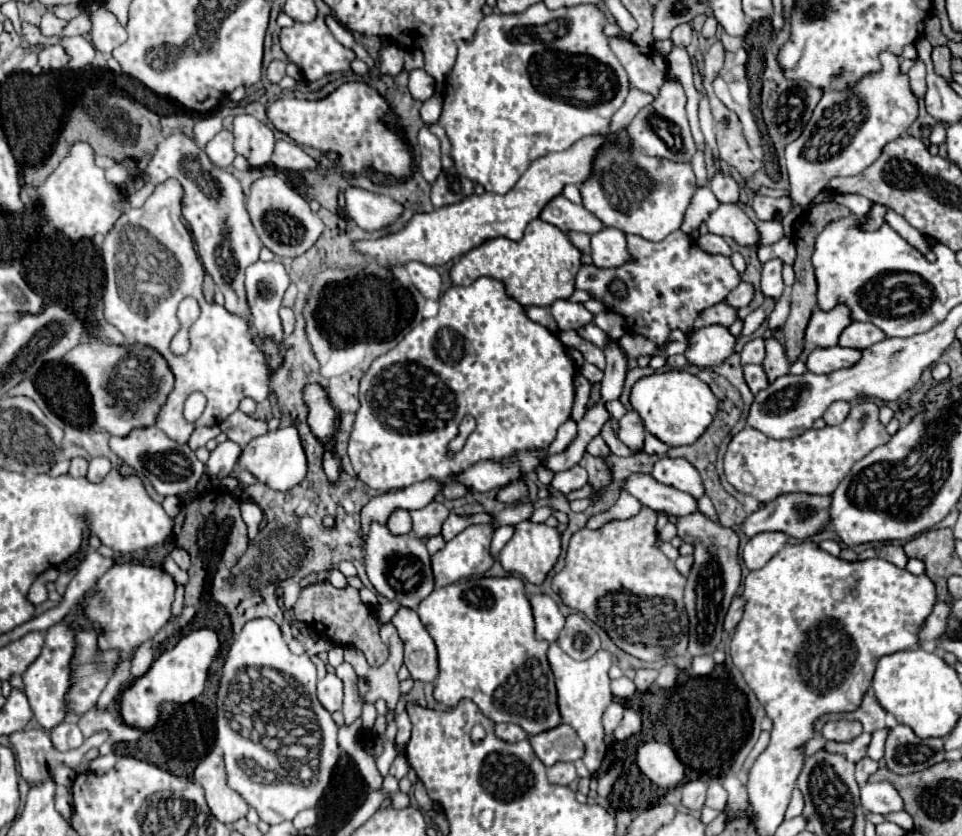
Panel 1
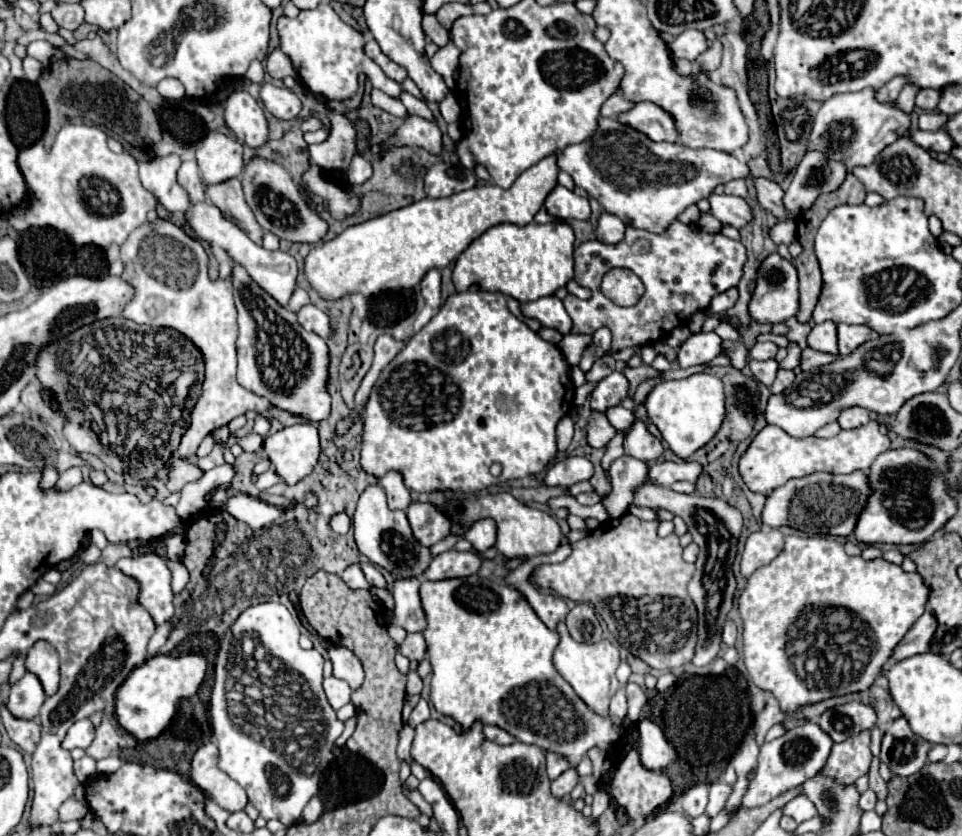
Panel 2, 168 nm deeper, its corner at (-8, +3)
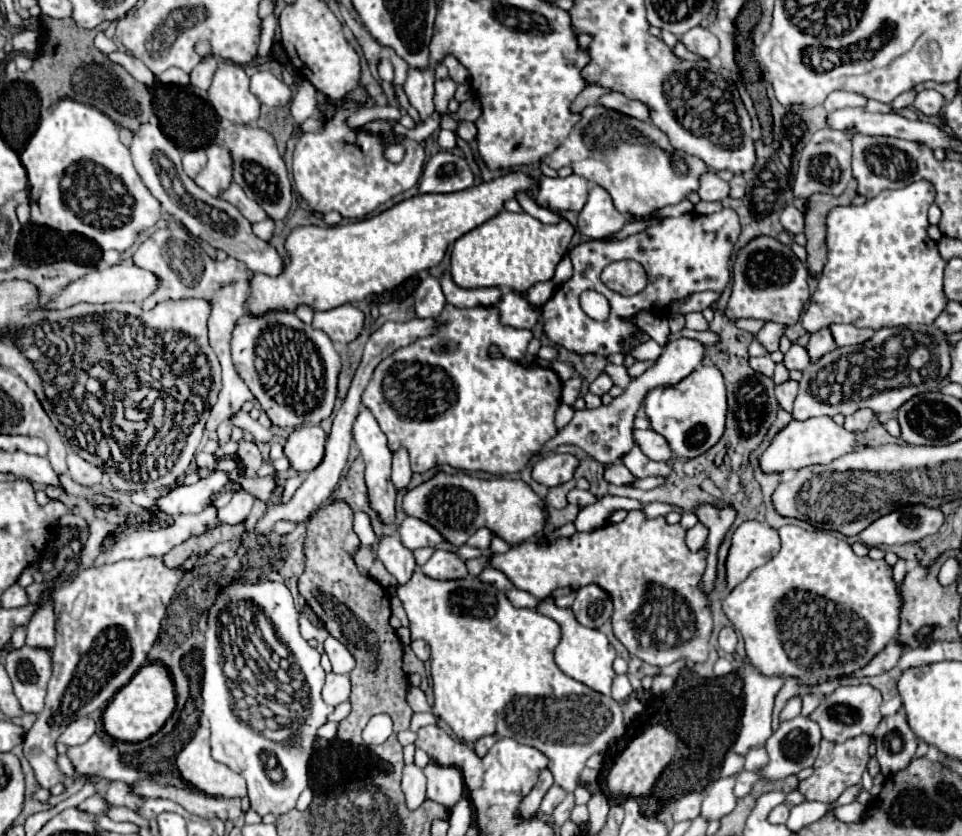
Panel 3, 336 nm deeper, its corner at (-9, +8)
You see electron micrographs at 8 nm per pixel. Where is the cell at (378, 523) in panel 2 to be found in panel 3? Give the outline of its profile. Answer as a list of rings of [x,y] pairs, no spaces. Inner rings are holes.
[[[362,407],[356,421],[354,421],[354,441],[356,441],[356,447],[366,463],[366,485],[368,485],[368,493],[370,493],[370,503],[372,503],[372,509],[378,511],[378,515],[382,517],[382,521],[390,523],[394,521],[394,503],[396,503],[396,489],[390,481],[390,463],[392,463],[392,451],[388,449],[388,443],[386,443],[386,435],[382,433],[378,421],[374,419],[374,415],[370,413],[370,409]]]

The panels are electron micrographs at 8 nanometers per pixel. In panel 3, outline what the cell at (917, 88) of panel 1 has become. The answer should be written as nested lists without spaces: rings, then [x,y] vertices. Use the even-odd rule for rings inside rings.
[[[924,89],[914,99],[914,109],[924,113],[924,115],[928,115],[928,117],[938,115],[942,105],[944,105],[944,97],[938,91],[934,91],[934,89]]]

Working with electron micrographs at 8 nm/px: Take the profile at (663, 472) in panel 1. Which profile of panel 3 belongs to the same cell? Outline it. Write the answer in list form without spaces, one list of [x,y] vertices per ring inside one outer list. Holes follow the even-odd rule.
[[[634,445],[630,449],[630,453],[624,453],[620,457],[620,461],[626,465],[626,469],[636,477],[636,479],[644,479],[644,477],[666,477],[670,473],[668,463],[660,463],[660,461],[652,461],[648,459],[638,445]]]

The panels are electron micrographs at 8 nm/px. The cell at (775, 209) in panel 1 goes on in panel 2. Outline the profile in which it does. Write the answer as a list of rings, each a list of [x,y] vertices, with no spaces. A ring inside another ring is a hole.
[[[807,152],[783,196],[785,208],[795,216],[809,210],[815,198],[823,192],[835,190],[843,182],[845,174],[847,168],[841,162],[827,160],[821,152]]]

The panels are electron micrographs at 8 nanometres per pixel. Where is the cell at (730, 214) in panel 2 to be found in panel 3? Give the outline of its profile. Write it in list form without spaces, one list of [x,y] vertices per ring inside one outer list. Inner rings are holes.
[[[706,171],[700,177],[700,189],[698,195],[702,201],[722,201],[724,197],[728,197],[728,183],[722,181],[714,171]]]

